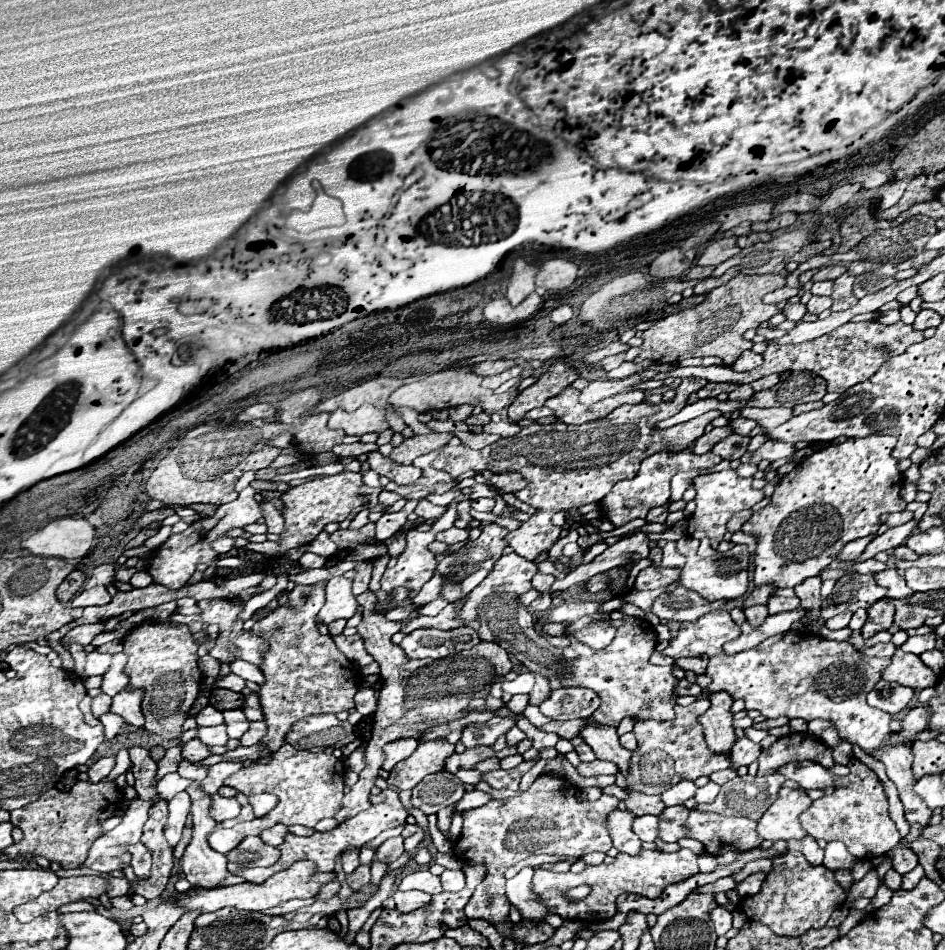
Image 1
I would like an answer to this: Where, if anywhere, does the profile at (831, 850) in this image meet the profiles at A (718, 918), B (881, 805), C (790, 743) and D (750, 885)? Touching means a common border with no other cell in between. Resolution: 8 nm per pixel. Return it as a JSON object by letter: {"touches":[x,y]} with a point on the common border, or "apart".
{"A":"apart","B":{"touches":[846,847]},"C":"apart","D":"apart"}

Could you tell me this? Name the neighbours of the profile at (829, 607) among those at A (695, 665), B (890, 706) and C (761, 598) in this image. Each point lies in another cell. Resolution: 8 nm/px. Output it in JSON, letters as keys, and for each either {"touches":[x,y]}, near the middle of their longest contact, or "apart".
{"A":"apart","B":"apart","C":"apart"}

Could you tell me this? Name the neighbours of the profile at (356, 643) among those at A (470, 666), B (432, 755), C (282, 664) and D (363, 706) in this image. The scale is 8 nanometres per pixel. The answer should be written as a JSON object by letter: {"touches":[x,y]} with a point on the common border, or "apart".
{"A":{"touches":[365,647]},"B":"apart","C":{"touches":[343,653]},"D":"apart"}

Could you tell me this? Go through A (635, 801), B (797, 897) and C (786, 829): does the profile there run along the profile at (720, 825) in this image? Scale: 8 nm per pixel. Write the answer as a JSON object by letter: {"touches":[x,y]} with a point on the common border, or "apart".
{"A":"apart","B":"apart","C":{"touches":[757,832]}}

